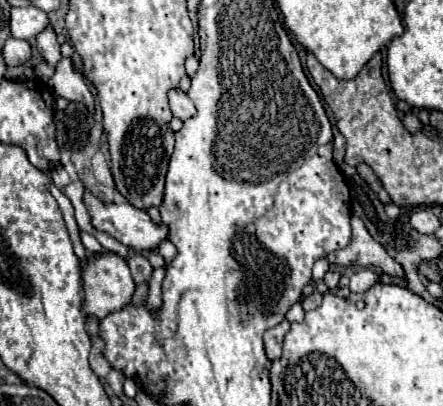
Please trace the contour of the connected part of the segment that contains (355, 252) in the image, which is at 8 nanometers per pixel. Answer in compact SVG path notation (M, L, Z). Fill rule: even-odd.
M352 217L352 241L348 247L336 253L336 261L338 265L360 265L360 267L374 265L374 267L380 267L384 273L404 275L400 263L396 263L386 253L386 249L370 237L360 217Z

